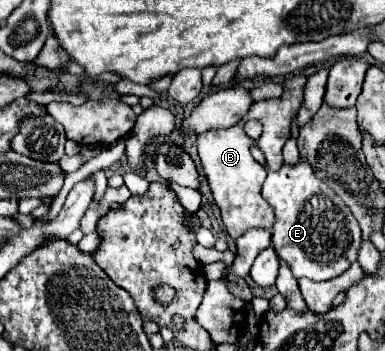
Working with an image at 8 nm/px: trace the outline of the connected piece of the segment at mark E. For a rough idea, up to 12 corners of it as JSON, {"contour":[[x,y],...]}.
{"contour":[[307,162],[269,172],[273,248],[293,276],[341,276],[361,228]]}

